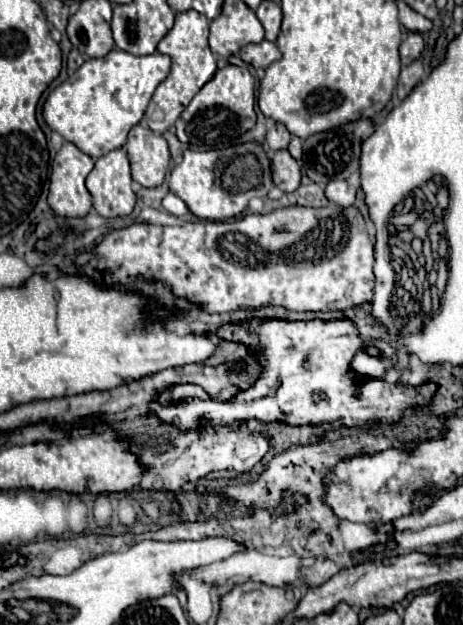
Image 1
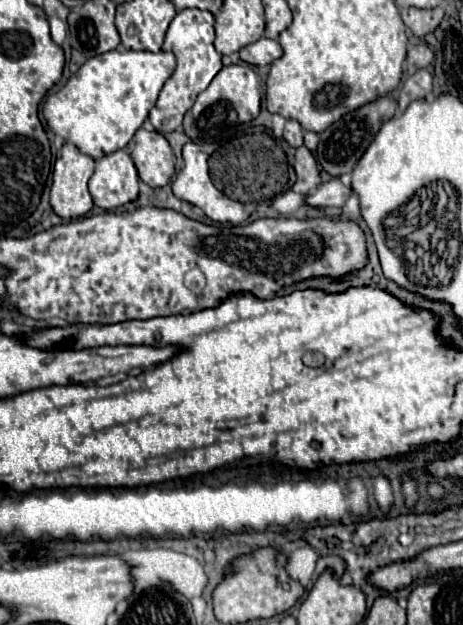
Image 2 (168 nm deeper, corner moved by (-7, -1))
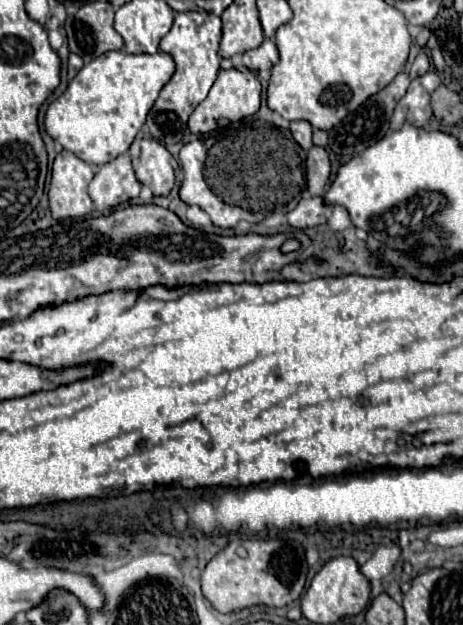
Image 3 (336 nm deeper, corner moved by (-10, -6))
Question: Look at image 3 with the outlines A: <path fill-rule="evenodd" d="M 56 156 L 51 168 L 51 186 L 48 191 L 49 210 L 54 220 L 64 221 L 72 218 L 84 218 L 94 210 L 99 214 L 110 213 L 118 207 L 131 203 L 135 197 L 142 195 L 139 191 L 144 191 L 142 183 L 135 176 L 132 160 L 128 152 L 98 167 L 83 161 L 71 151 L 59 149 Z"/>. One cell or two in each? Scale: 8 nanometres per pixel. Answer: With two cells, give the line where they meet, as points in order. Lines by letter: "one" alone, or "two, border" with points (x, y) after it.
A: two, border (97, 167), (87, 186), (88, 196), (93, 203), (94, 209)

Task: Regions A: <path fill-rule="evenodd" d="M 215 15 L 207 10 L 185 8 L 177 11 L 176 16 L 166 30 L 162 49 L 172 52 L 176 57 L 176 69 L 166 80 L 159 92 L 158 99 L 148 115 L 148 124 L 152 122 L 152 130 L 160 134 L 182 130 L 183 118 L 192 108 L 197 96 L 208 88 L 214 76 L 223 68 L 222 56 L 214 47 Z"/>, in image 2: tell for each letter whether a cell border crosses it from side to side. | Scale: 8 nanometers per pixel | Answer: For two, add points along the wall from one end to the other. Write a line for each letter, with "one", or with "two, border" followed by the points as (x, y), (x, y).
A: one

